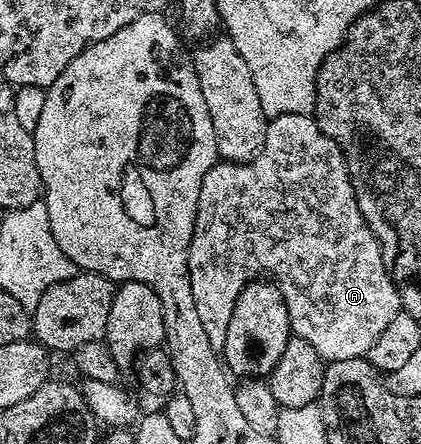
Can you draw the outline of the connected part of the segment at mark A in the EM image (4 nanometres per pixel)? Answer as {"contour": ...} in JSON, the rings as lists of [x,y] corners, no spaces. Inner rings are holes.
{"contour":[[[282,114],[271,117],[268,121],[266,138],[259,154],[252,157],[251,160],[243,162],[217,162],[206,174],[206,178],[202,178],[202,190],[198,194],[198,210],[194,222],[194,234],[188,251],[188,269],[190,270],[190,290],[194,290],[194,302],[198,305],[198,315],[203,329],[206,330],[210,346],[217,350],[223,349],[226,342],[226,329],[230,326],[230,314],[234,314],[238,294],[242,294],[242,290],[248,283],[264,273],[274,278],[275,283],[279,284],[282,290],[284,301],[288,307],[288,317],[292,323],[292,336],[310,342],[310,346],[314,346],[314,350],[318,350],[318,354],[326,362],[359,360],[367,357],[370,346],[378,340],[378,334],[382,334],[382,330],[386,330],[386,326],[390,326],[390,322],[394,322],[394,318],[402,310],[400,292],[392,280],[392,273],[386,263],[386,256],[384,260],[384,252],[380,248],[383,248],[381,241],[376,239],[370,226],[362,218],[362,210],[358,210],[358,202],[352,189],[348,164],[344,160],[343,150],[325,132],[320,130],[311,115]]]}

